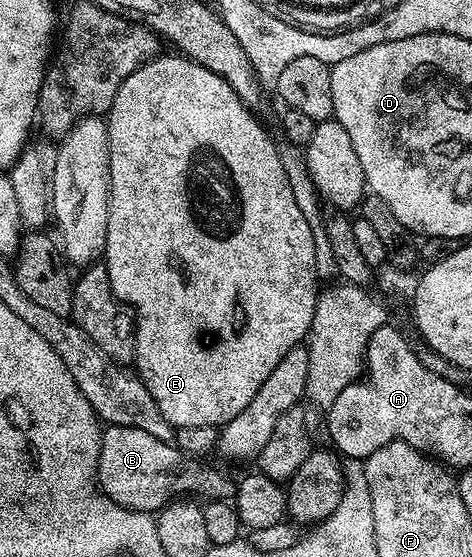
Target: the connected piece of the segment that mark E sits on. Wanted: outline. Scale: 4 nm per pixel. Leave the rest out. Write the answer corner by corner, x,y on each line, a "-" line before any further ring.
159,54
158,58
149,59
140,69
133,71
120,85
109,112
105,116
108,137
110,138
110,204
108,205
108,237
104,252
104,266
108,273
108,281
112,285
112,293
121,303
129,305
133,310
136,320
134,329
136,374
148,389
148,393
152,393
152,401
156,401
156,405
160,405
160,413
164,413
164,417
176,429
184,425
212,425
221,429
225,427
228,421
232,421
232,417
236,417
236,413
244,413
244,409
248,409
248,401
252,401
252,397
256,397
260,385
264,385
264,381
268,381
268,373
272,373
272,369
276,369
276,365
280,365
284,353
288,353
288,349
299,346
309,336
316,301
320,294
320,286
318,287
318,247
314,244
314,231
310,228
310,219
302,212
302,207
298,204
297,197
294,196
294,187
290,184
289,177
286,176
282,155
278,152
277,145
270,140
269,133
262,128
261,121
254,116
257,114
251,108
246,107
244,101
240,101
240,97
236,97
232,85
228,85
228,81
224,81
224,77
204,69
198,63
193,63
191,59
187,59
181,54
173,54

